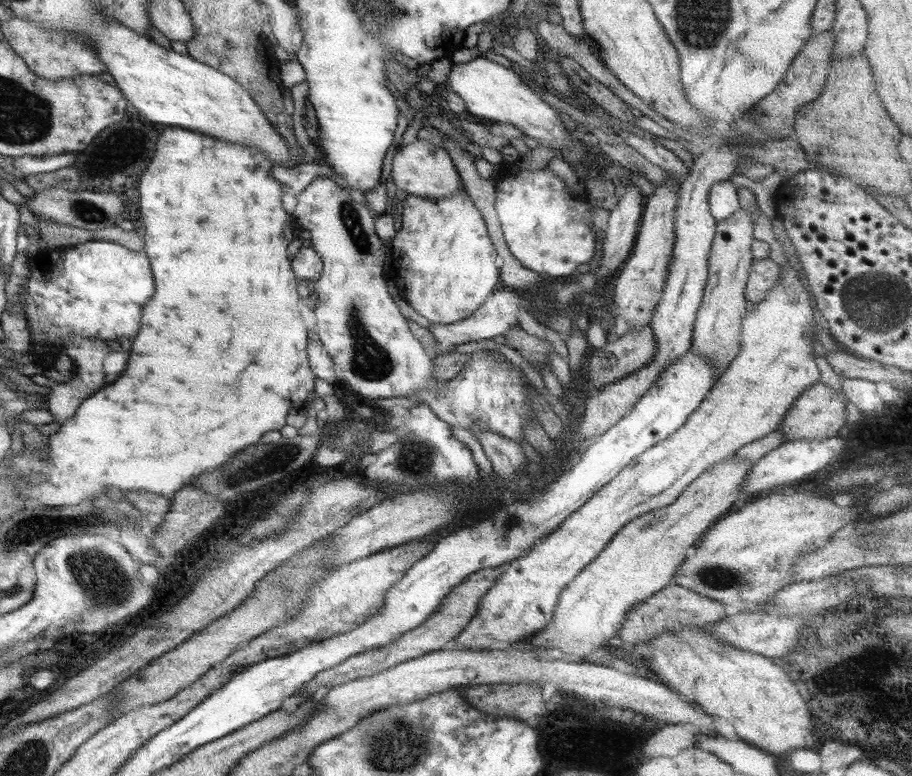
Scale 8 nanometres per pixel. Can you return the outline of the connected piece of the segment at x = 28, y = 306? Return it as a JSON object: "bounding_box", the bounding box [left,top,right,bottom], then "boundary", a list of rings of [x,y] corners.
{"bounding_box":[17,239,156,362],"boundary":[[[90,239],[88,242],[83,242],[74,246],[67,246],[65,248],[53,248],[53,249],[41,249],[35,256],[32,256],[28,261],[28,278],[26,279],[24,288],[17,294],[17,298],[19,298],[19,302],[21,302],[21,307],[23,308],[27,327],[29,330],[30,340],[31,340],[31,350],[33,350],[34,362],[38,362],[38,359],[42,359],[42,357],[47,354],[47,352],[58,352],[56,356],[58,356],[61,352],[59,350],[59,340],[71,340],[71,338],[90,338],[90,339],[100,339],[100,340],[116,340],[122,336],[126,338],[133,339],[136,334],[138,334],[138,330],[140,330],[140,314],[142,314],[142,308],[144,308],[144,304],[152,298],[152,294],[156,294],[156,282],[154,282],[154,272],[152,272],[152,268],[150,268],[150,257],[143,250],[140,252],[136,252],[134,250],[130,250],[121,244],[116,244],[115,242],[104,242],[104,241],[95,241],[94,239]]]}

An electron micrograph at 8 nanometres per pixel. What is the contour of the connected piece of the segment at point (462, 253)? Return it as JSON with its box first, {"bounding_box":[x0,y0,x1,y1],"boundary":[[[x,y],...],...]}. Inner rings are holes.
{"bounding_box":[389,189,500,325],"boundary":[[[462,189],[453,195],[432,200],[408,195],[403,201],[402,228],[391,240],[389,263],[392,277],[402,298],[409,302],[418,314],[436,325],[452,324],[468,318],[484,304],[486,296],[500,282],[498,266],[494,262],[495,246],[490,242],[484,218],[471,196]]]}

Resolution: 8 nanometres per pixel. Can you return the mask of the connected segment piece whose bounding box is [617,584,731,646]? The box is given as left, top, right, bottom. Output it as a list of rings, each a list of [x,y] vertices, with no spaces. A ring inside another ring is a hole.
[[[670,584],[649,596],[645,602],[630,609],[617,635],[620,636],[620,640],[623,640],[624,645],[646,643],[651,638],[656,638],[665,632],[682,630],[687,626],[714,624],[730,612],[731,610],[724,604],[706,598],[697,592],[692,592],[683,586]]]

